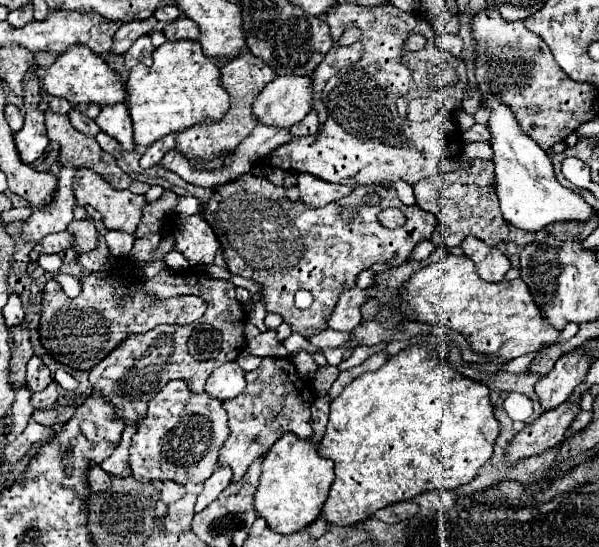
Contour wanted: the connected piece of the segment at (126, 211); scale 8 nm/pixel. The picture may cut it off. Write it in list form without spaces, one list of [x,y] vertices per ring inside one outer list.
[[[77,168],[75,176],[73,176],[73,194],[75,194],[79,206],[91,206],[93,210],[97,210],[103,216],[101,220],[109,230],[121,230],[121,232],[129,232],[129,234],[135,234],[141,212],[147,204],[145,196],[131,194],[131,192],[119,192],[119,190],[111,188],[97,172],[91,172],[89,168]]]

